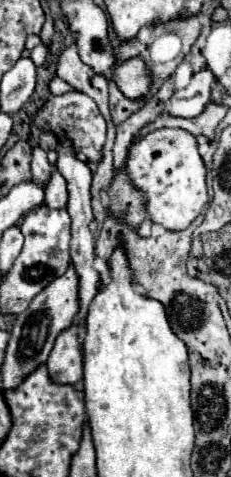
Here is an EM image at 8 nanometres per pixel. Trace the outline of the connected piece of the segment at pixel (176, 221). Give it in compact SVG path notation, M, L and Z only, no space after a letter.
M159 128L159 130L153 130L149 134L145 134L141 140L135 140L129 146L127 160L123 164L123 172L129 176L129 182L145 194L145 210L147 210L147 216L151 218L151 222L159 224L167 230L187 228L201 214L205 204L209 202L207 184L205 184L207 168L205 168L205 162L203 162L199 150L197 150L195 136L187 130Z

